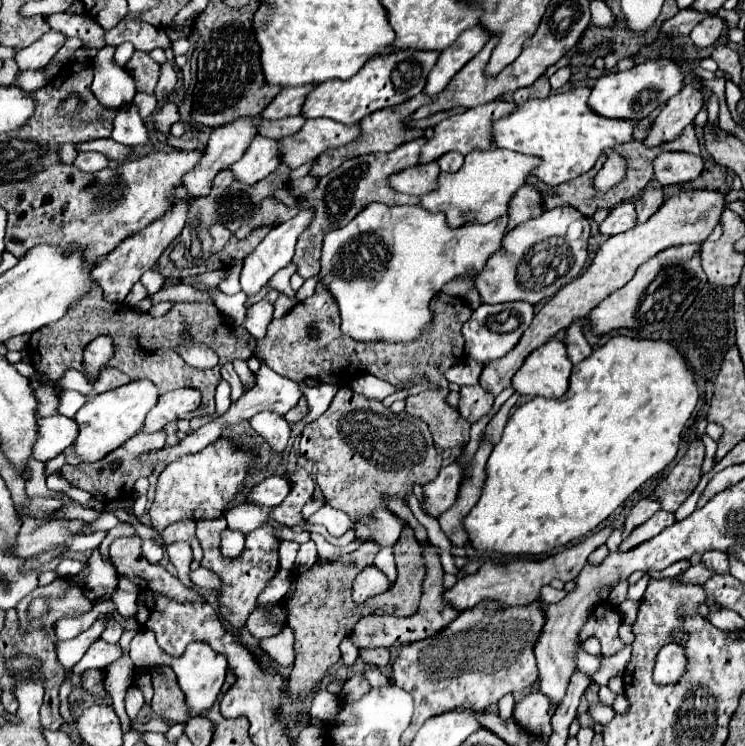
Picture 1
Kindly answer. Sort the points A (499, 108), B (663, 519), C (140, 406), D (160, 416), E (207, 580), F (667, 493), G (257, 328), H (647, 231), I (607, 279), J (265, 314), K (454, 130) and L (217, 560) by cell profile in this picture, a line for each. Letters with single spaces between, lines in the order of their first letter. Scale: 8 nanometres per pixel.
A K
B
C
D
E
F
G J
H I
L

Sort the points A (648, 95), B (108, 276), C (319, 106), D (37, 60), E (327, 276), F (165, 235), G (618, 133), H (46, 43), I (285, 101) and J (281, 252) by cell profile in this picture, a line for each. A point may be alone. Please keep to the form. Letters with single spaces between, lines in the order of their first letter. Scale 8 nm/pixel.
A
B F
C
D H
E
G
I
J

